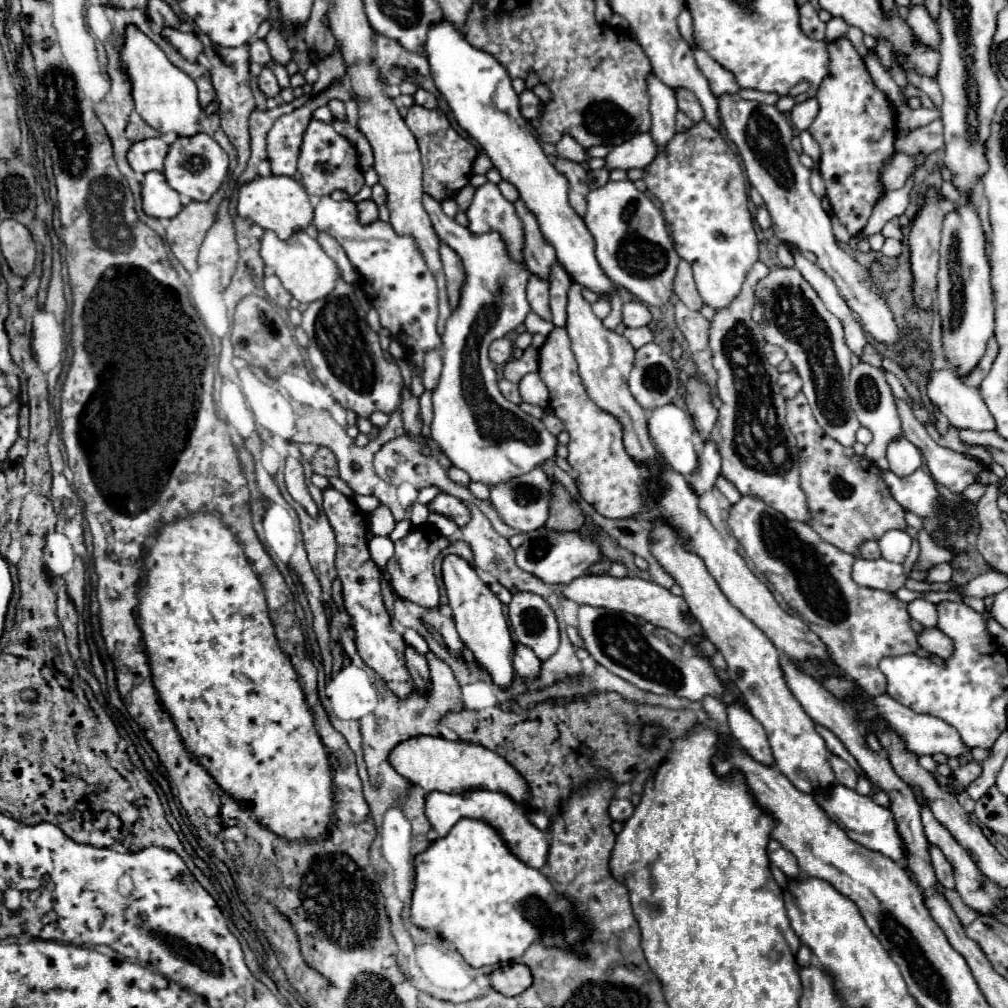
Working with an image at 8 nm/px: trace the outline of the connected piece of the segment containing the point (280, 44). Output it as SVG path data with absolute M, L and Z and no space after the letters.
M272 24L272 28L270 28L270 32L268 32L268 36L266 36L266 44L268 44L270 52L272 52L272 60L276 60L276 62L280 62L280 64L286 64L286 62L292 58L290 50L288 50L288 46L286 46L286 40L282 38L280 30L276 28L276 24Z

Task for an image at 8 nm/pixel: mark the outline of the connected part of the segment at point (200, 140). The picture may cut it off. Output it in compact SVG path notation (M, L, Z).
M198 132L194 136L178 136L170 144L170 152L166 154L166 164L164 164L164 176L178 194L206 202L220 188L226 174L228 174L228 156L218 146L218 142L208 134Z

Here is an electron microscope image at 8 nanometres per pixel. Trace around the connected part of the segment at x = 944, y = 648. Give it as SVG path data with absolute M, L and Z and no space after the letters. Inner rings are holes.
M924 628L924 630L920 630L918 632L918 644L926 652L930 652L934 656L940 656L942 660L950 658L952 652L954 652L952 640L946 634L942 634L938 628Z

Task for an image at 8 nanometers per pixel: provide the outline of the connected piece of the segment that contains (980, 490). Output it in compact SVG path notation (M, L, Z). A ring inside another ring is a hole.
M976 482L976 484L968 486L968 488L962 492L962 498L964 498L964 500L968 500L968 502L978 502L978 500L980 500L980 496L986 492L986 488L988 488L988 484Z

